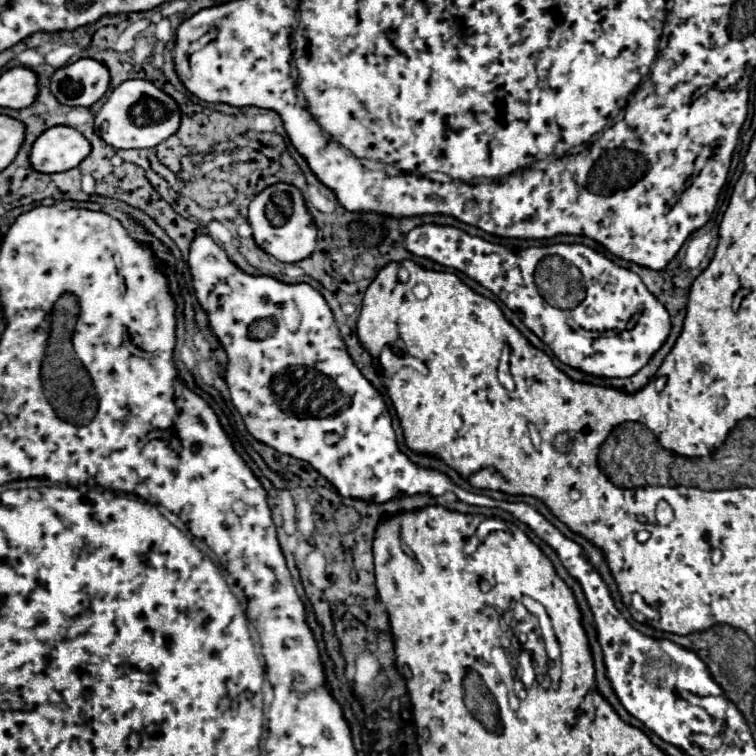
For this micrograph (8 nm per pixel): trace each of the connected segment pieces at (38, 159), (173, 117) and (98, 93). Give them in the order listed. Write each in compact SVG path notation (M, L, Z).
M56 125L34 141L30 163L38 173L62 173L78 167L90 149L90 143L74 127Z
M132 79L118 85L104 107L96 115L96 131L100 137L116 147L116 149L142 149L142 147L156 147L172 133L176 133L180 123L180 109L172 97L160 91L154 83Z
M94 59L60 67L50 77L50 93L68 107L90 107L108 91L108 69Z

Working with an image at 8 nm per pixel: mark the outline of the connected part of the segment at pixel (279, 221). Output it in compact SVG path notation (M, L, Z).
M278 183L278 185L270 185L266 187L262 193L258 193L250 207L248 207L248 223L254 231L254 241L260 249L264 249L266 253L270 253L272 257L276 257L282 263L298 263L306 257L312 255L314 247L316 247L316 225L304 205L304 197L302 193L294 187L294 185L286 185L286 183Z

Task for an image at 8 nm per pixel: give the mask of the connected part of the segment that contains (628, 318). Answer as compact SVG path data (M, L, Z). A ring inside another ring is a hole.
M420 225L408 233L406 249L412 255L426 257L444 267L452 267L478 281L508 309L512 309L564 365L594 377L636 375L666 343L672 331L666 307L646 289L642 279L586 245L550 245L510 251L480 237L470 237L456 227ZM546 255L560 255L570 263L560 257ZM536 287L542 297L532 297ZM550 305L558 309L552 309Z

